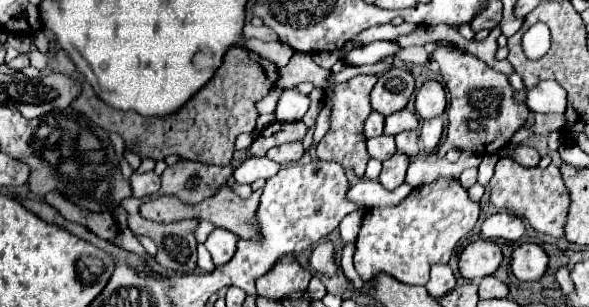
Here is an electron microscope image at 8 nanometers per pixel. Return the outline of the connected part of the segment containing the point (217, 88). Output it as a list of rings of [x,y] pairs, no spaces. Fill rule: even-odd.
[[[229,47],[221,67],[215,71],[215,77],[201,91],[197,91],[177,113],[171,113],[171,117],[143,117],[139,113],[111,109],[109,105],[105,105],[105,101],[99,101],[97,93],[91,93],[91,85],[87,85],[81,75],[77,79],[81,81],[83,91],[71,103],[71,107],[91,117],[91,121],[101,125],[103,129],[119,133],[125,145],[141,157],[165,159],[167,155],[179,155],[181,159],[211,165],[229,165],[237,135],[251,133],[255,129],[255,103],[269,93],[279,75],[277,67],[257,53],[245,47]]]

